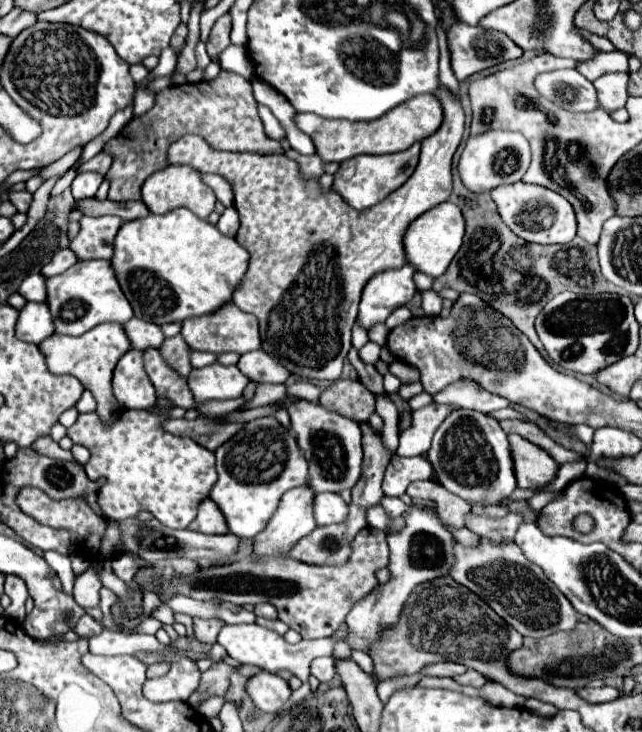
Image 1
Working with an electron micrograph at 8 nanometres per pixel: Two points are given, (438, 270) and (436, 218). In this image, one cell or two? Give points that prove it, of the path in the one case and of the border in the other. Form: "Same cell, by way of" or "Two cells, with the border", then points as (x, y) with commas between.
Same cell, by way of (433, 245)

